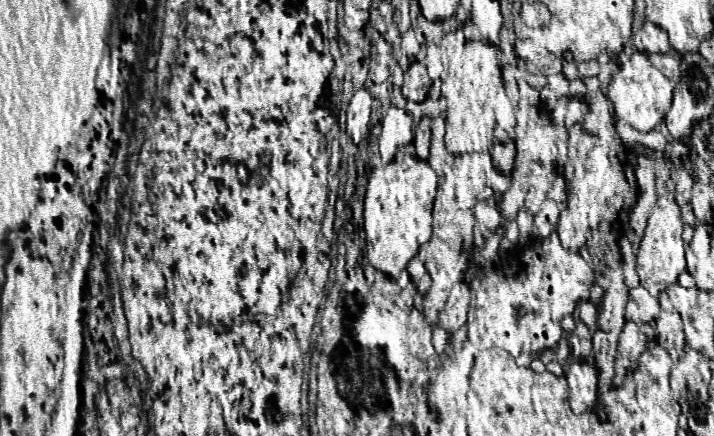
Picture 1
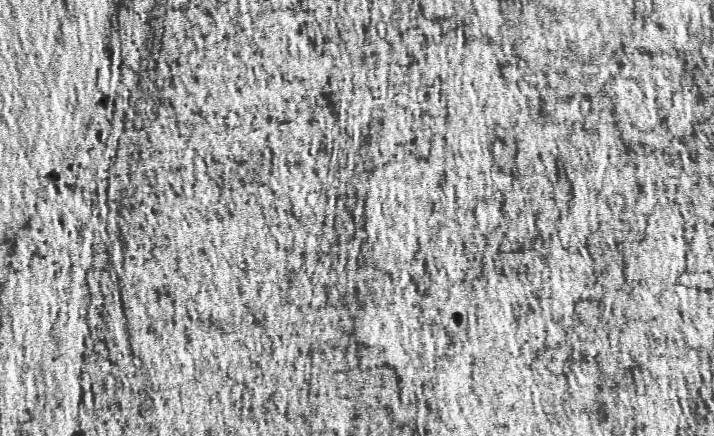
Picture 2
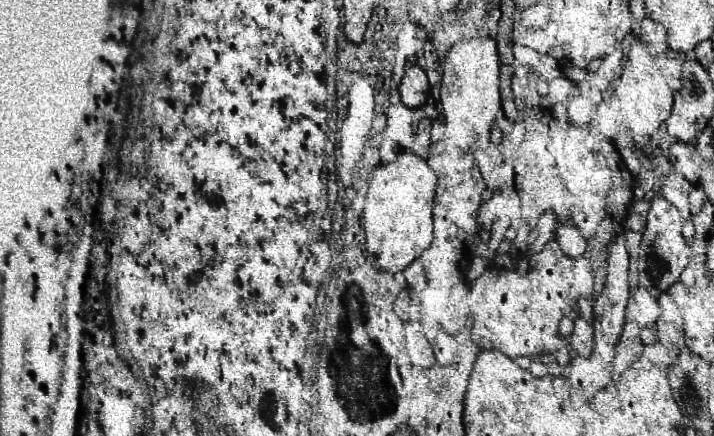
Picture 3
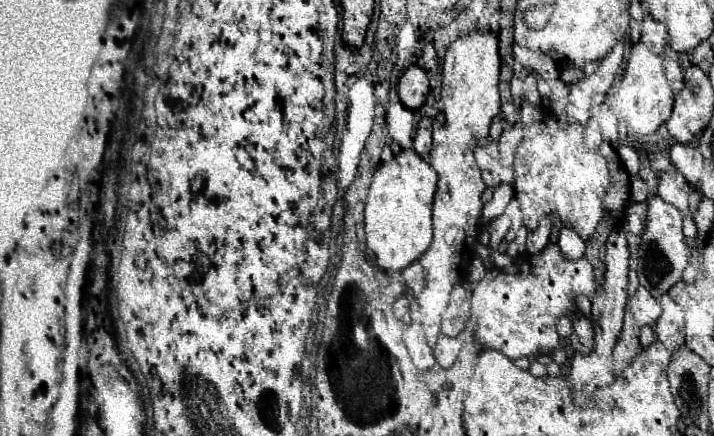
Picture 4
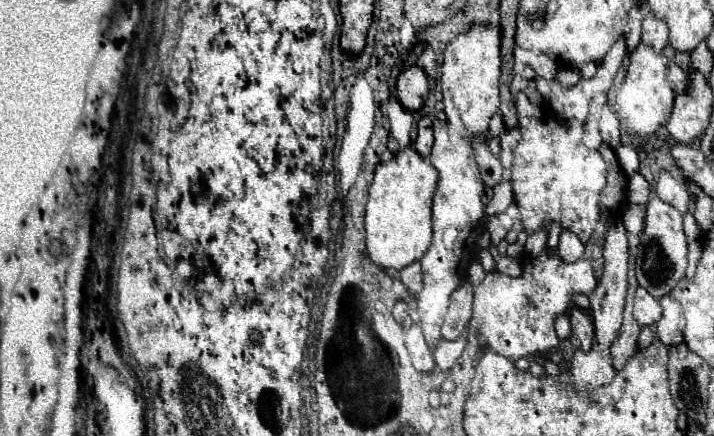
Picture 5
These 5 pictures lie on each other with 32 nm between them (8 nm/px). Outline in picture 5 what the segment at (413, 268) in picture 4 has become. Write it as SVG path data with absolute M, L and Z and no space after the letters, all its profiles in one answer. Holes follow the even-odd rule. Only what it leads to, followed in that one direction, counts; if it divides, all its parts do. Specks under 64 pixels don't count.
M412 262L406 268L402 268L400 270L400 280L408 288L408 292L416 296L422 290L422 268L420 268L420 264Z

